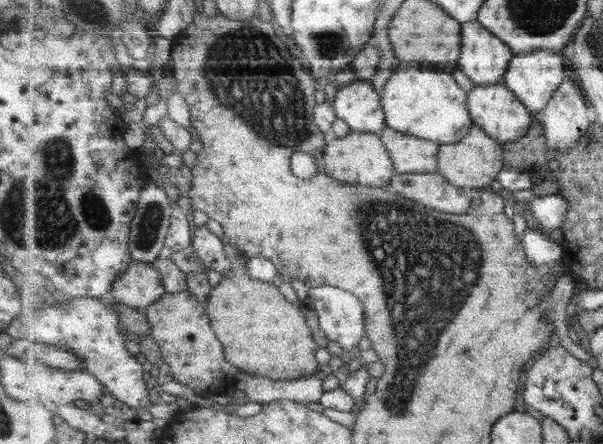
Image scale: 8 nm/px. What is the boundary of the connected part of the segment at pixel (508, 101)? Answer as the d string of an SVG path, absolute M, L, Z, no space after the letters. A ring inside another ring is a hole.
M501 84L474 86L469 92L468 110L475 125L480 126L492 139L506 144L524 137L531 129L533 122L531 111L523 105L519 97Z

